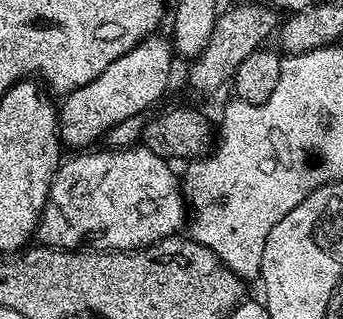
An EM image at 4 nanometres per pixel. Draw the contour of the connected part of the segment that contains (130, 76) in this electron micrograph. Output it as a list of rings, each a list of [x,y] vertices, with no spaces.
[[[151,35],[139,43],[135,49],[120,55],[92,83],[61,98],[58,109],[58,136],[63,146],[71,145],[74,151],[82,151],[93,141],[101,142],[106,132],[116,123],[128,119],[128,115],[146,113],[162,97],[166,84],[170,81],[170,64],[176,61],[172,45],[162,35]]]

